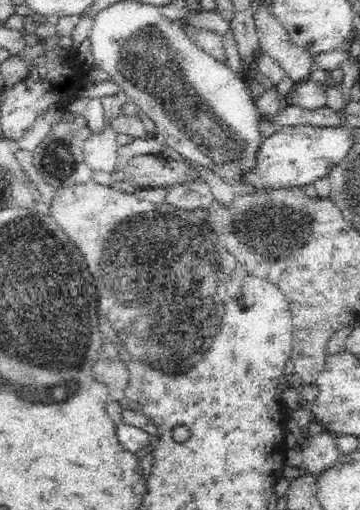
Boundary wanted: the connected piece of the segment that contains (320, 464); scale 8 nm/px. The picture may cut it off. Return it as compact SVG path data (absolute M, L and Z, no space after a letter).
M322 430L317 435L309 437L302 449L300 447L289 449L285 461L318 479L321 472L325 472L338 461L339 455L335 435Z

